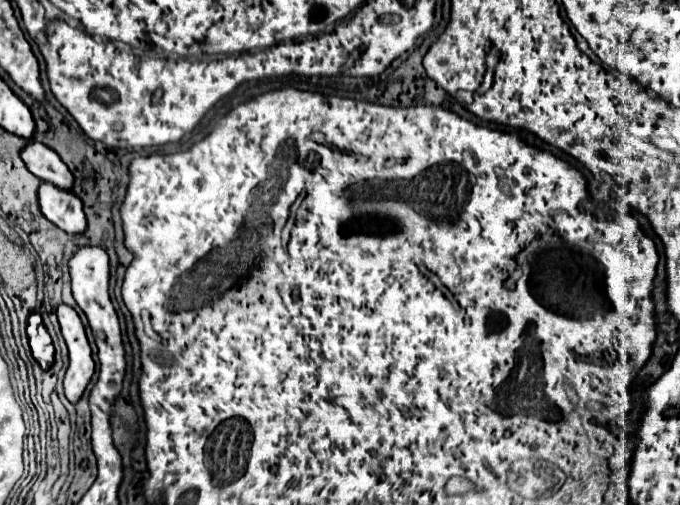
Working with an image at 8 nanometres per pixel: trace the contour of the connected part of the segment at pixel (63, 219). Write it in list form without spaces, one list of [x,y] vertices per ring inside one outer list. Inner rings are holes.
[[[42,182],[38,188],[38,208],[52,224],[68,234],[82,234],[86,230],[86,214],[82,210],[82,202],[70,190]]]

